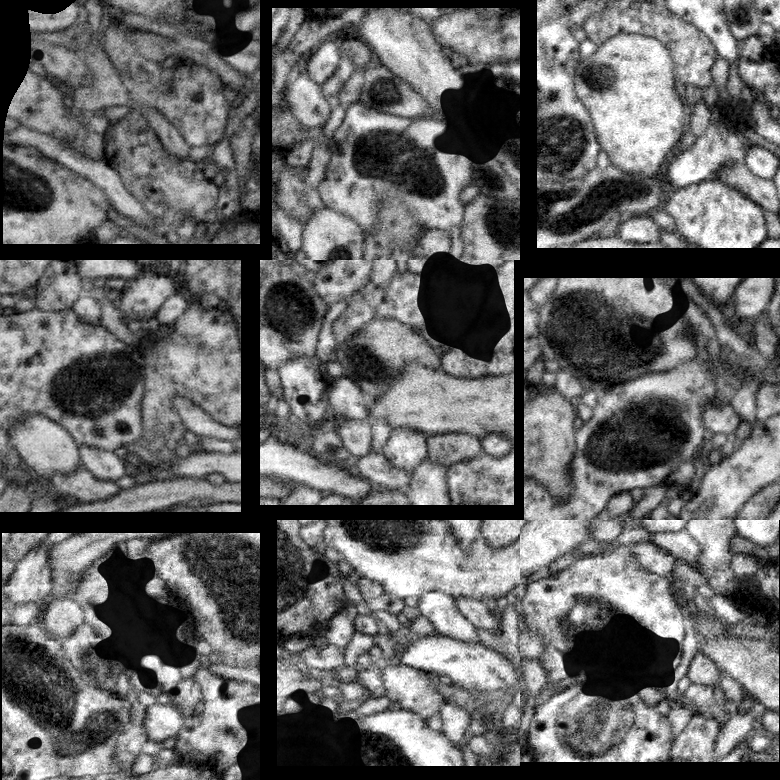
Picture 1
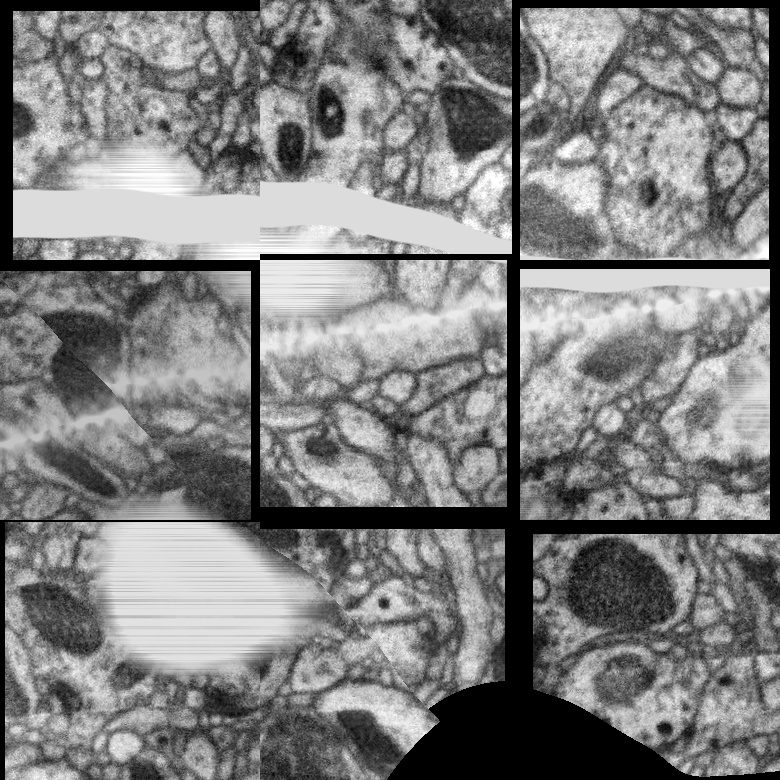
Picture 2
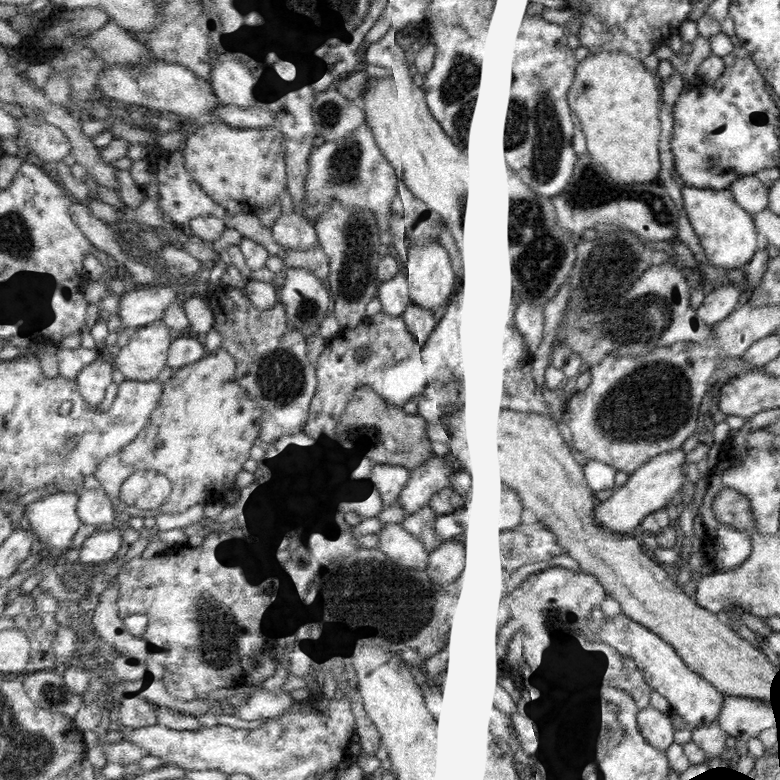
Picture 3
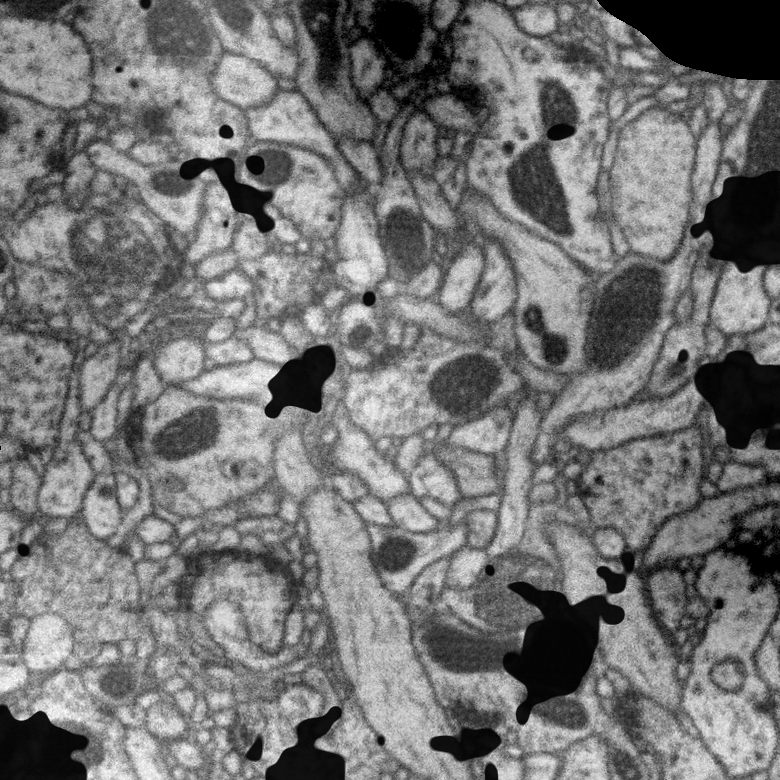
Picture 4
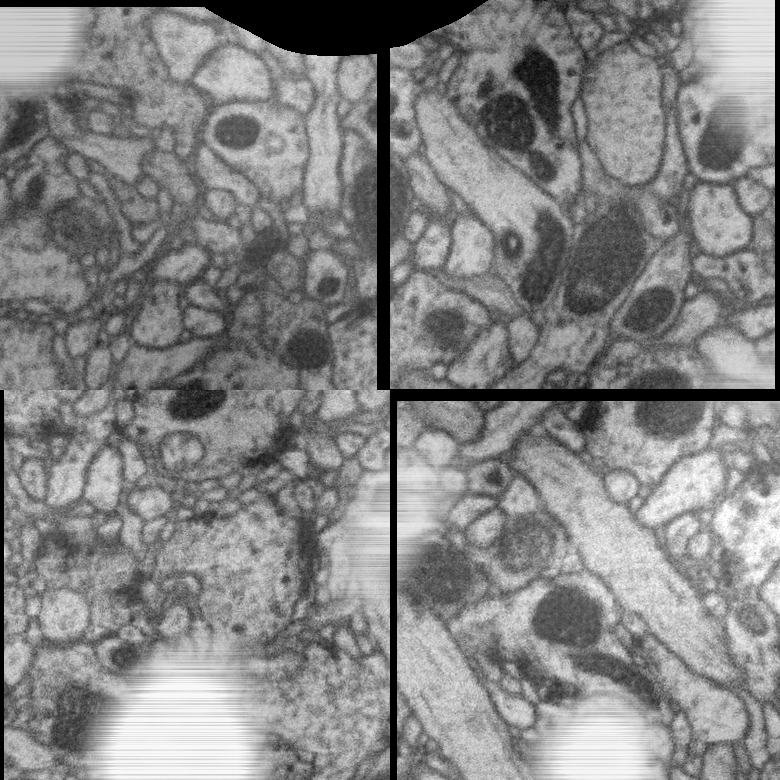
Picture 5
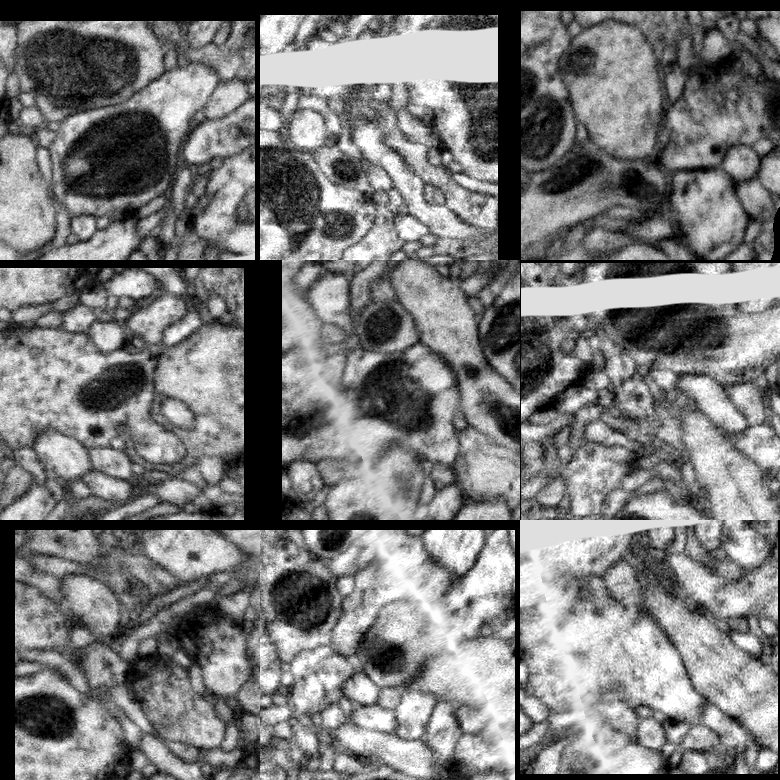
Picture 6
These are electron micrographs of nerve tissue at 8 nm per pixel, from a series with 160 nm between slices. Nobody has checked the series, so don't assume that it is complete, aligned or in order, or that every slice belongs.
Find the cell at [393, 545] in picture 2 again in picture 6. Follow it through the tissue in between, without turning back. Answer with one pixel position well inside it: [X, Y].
[714, 399]

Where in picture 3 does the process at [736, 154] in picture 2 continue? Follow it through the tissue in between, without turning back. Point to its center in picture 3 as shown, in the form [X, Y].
[721, 301]

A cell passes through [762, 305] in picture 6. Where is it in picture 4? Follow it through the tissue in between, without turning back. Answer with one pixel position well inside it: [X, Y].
[467, 567]

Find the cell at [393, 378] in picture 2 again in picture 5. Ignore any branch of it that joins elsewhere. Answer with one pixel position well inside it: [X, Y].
[440, 449]

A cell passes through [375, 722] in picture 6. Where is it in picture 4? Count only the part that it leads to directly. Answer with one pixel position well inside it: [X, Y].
[406, 512]

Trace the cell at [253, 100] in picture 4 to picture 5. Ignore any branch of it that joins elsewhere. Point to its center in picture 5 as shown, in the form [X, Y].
[184, 44]

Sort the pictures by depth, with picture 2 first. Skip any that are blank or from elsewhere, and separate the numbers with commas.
2, 1, 6, 3, 5, 4

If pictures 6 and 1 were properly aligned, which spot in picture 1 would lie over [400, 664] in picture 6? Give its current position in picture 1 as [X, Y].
[396, 386]

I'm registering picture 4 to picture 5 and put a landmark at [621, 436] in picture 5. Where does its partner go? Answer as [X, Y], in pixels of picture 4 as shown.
[613, 490]

